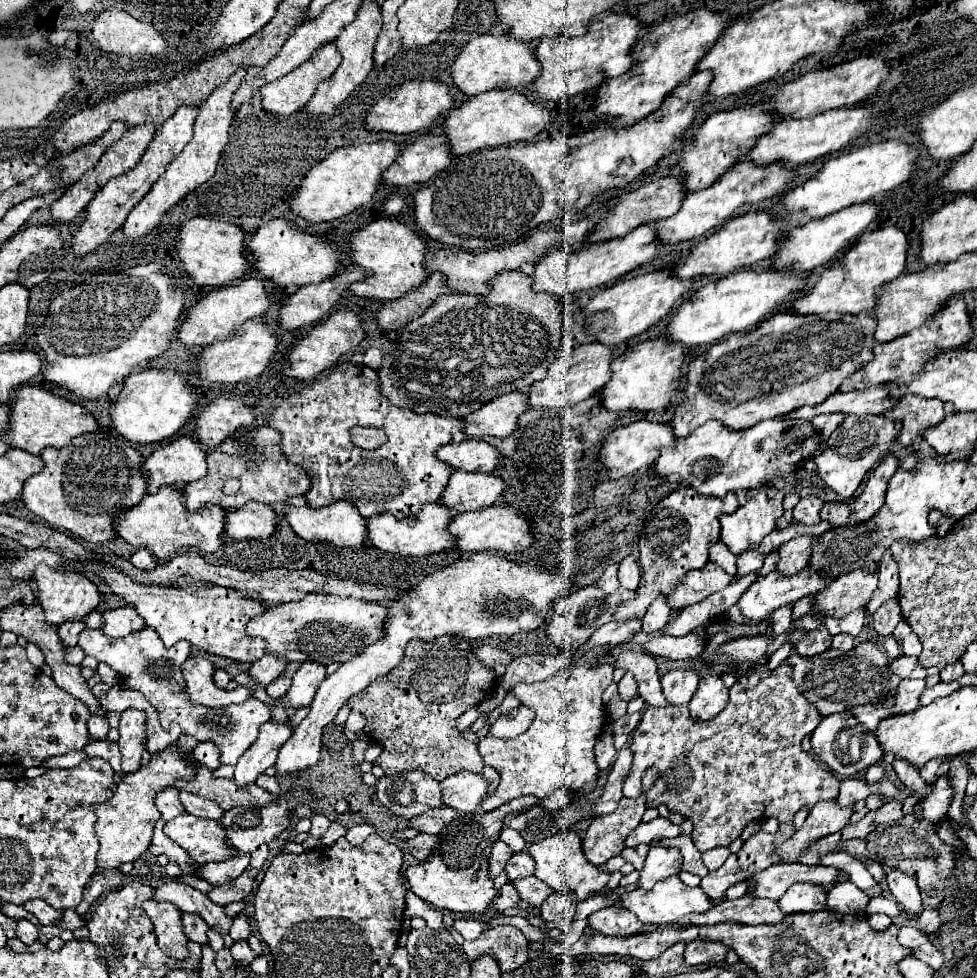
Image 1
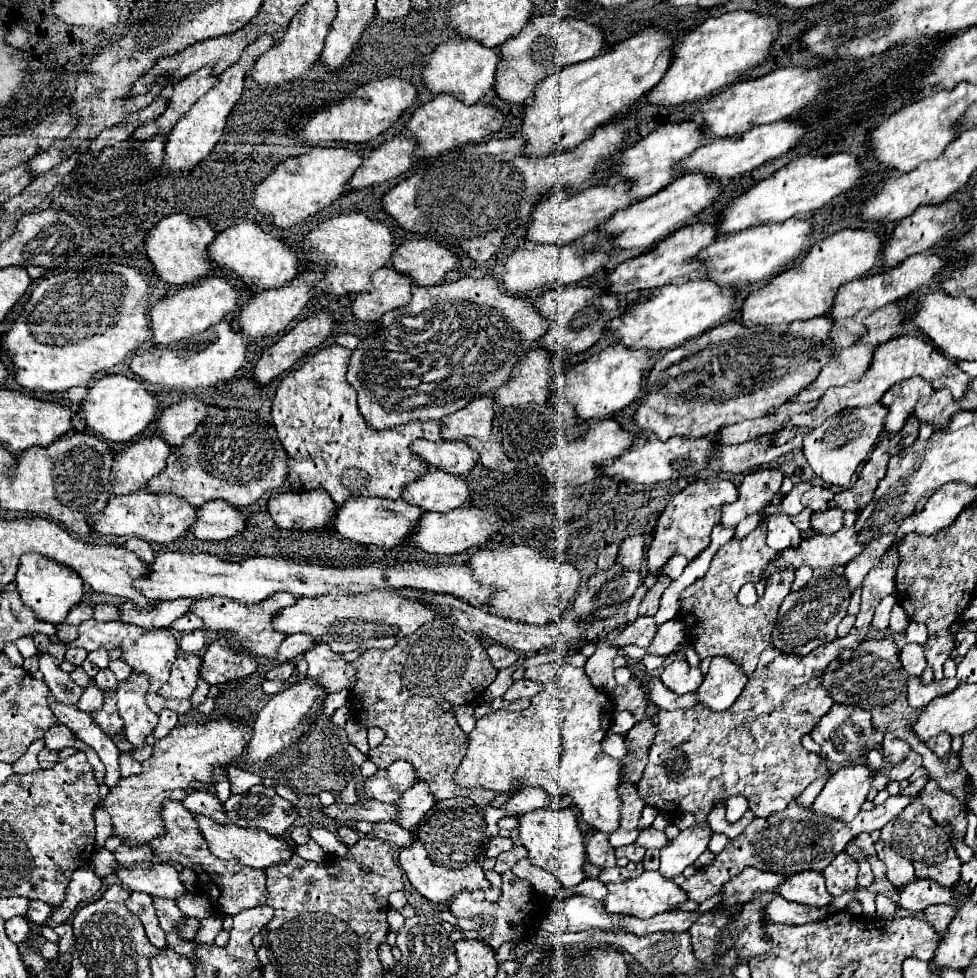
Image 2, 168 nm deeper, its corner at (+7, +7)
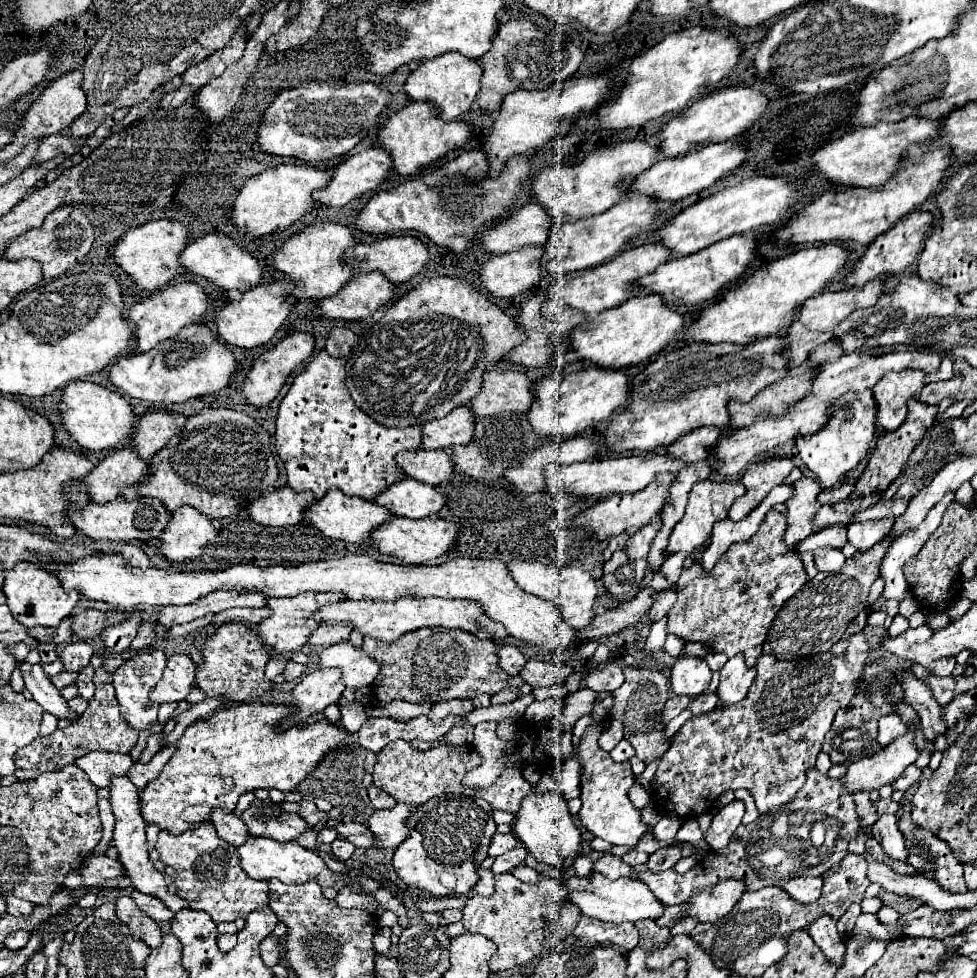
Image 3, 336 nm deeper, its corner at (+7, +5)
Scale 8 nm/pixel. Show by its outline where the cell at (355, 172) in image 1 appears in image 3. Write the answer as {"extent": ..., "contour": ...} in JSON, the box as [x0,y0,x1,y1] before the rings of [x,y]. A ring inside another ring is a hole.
{"extent":[229,165,331,239],"contour":[[[277,165],[259,175],[253,175],[247,181],[243,181],[237,201],[231,207],[229,223],[235,225],[237,229],[243,229],[247,239],[257,239],[267,233],[283,231],[313,209],[315,205],[311,199],[313,189],[325,187],[329,179],[331,179],[329,171],[309,165]]]}

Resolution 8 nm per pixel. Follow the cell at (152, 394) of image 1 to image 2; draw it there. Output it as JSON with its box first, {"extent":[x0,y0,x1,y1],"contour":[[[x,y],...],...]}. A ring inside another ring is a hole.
{"extent":[83,375,157,441],"contour":[[[105,375],[97,379],[83,401],[83,417],[87,419],[87,425],[93,429],[93,433],[99,433],[107,441],[131,441],[147,429],[157,413],[157,395],[145,389],[143,381],[129,375]]]}

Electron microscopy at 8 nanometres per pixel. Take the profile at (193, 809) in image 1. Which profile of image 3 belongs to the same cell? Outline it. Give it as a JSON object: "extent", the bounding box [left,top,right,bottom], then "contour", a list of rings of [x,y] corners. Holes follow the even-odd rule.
{"extent":[211,809,251,847],"contour":[[[215,809],[211,813],[211,823],[215,825],[217,835],[235,847],[243,845],[247,837],[251,837],[251,833],[247,831],[247,825],[241,823],[241,819],[235,813],[225,813],[225,811]]]}

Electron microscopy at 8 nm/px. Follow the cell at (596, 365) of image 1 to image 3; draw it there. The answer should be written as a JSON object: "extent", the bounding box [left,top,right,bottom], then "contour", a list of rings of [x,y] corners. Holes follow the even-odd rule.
{"extent":[471,361,533,417],"contour":[[[499,361],[483,373],[481,393],[471,399],[471,411],[475,417],[491,417],[495,413],[527,411],[533,401],[531,383],[525,369],[515,371],[511,363]]]}

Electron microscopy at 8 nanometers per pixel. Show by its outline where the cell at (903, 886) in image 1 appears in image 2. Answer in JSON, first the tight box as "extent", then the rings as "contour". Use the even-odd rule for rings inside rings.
{"extent":[877,841,915,889],"contour":[[[877,841],[877,857],[885,863],[887,867],[887,879],[893,883],[895,889],[899,889],[899,885],[907,885],[907,881],[911,881],[911,877],[915,877],[913,873],[913,863],[895,855],[895,851],[891,847],[887,847],[885,843]]]}

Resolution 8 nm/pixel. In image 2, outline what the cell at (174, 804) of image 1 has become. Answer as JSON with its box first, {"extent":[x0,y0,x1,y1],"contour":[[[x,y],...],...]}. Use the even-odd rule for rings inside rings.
{"extent":[150,801,268,915],"contour":[[[163,801],[163,823],[165,823],[165,833],[150,843],[153,855],[159,859],[179,861],[183,867],[189,867],[195,871],[198,888],[211,897],[211,901],[217,909],[223,909],[229,915],[237,915],[243,909],[251,909],[251,907],[265,903],[268,895],[265,873],[255,871],[255,869],[245,869],[245,865],[239,865],[238,862],[231,863],[231,861],[213,857],[207,849],[207,841],[203,839],[203,835],[197,829],[195,819],[179,801],[177,803]]]}

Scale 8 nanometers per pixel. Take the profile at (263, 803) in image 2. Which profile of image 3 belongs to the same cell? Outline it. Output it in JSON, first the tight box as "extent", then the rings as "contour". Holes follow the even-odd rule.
{"extent":[241,799,309,843],"contour":[[[255,799],[251,807],[243,811],[241,819],[249,827],[251,835],[271,837],[281,843],[295,841],[303,831],[309,829],[309,825],[299,815],[285,813],[277,803],[261,803],[259,799]]]}

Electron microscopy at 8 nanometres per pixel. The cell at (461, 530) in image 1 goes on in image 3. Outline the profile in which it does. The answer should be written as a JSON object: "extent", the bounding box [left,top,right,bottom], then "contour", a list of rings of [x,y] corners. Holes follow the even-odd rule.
{"extent":[371,517,457,565],"contour":[[[397,517],[391,519],[389,523],[383,523],[371,533],[373,547],[383,553],[383,555],[393,555],[405,565],[421,565],[421,563],[431,563],[435,557],[443,555],[449,551],[455,543],[457,537],[457,525],[445,519],[407,519],[407,517]]]}

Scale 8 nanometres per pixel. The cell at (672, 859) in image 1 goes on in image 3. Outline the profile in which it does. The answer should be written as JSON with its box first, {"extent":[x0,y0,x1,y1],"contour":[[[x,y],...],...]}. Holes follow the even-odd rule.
{"extent":[705,801,745,849],"contour":[[[731,801],[729,805],[725,805],[713,819],[713,825],[709,827],[709,831],[705,831],[705,839],[709,843],[711,849],[725,849],[731,835],[735,833],[735,829],[741,825],[741,819],[745,815],[745,803],[743,801]]]}

